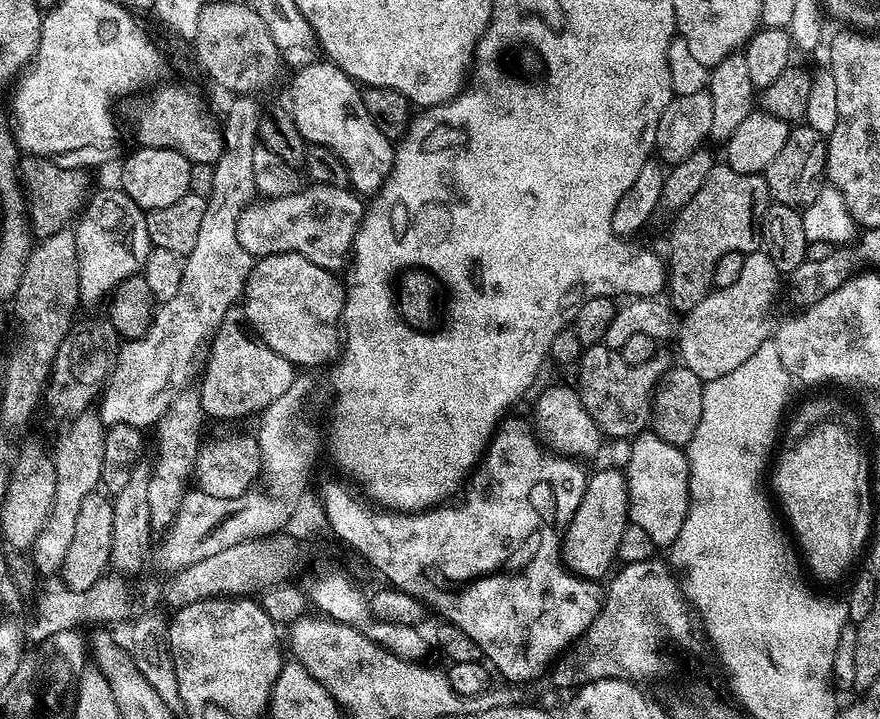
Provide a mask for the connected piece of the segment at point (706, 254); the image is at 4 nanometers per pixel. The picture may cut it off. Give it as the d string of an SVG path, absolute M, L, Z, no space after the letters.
M726 162L713 163L698 194L694 194L694 198L690 198L690 202L686 202L673 219L676 221L672 224L666 255L666 272L670 277L666 289L667 299L677 313L694 310L694 306L713 291L714 266L718 266L718 258L722 258L722 254L757 251L760 219L769 203L763 175L738 174L738 170Z

